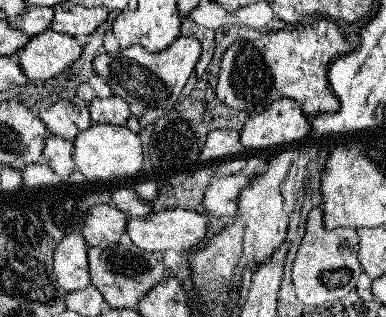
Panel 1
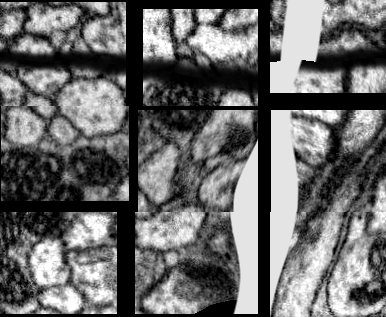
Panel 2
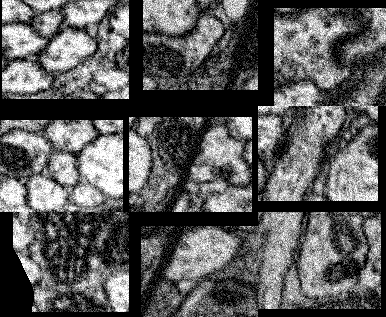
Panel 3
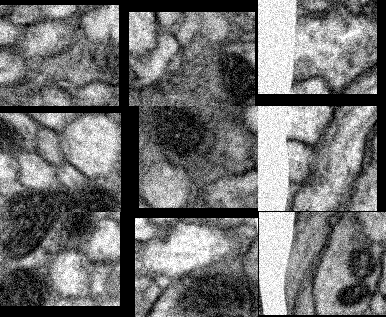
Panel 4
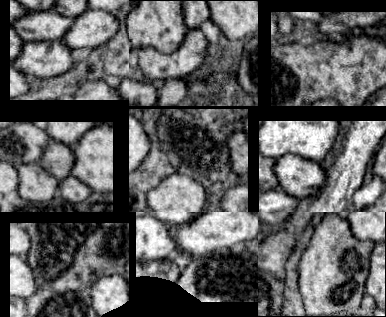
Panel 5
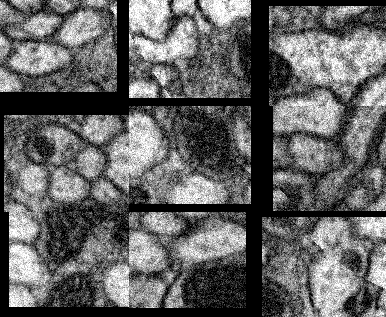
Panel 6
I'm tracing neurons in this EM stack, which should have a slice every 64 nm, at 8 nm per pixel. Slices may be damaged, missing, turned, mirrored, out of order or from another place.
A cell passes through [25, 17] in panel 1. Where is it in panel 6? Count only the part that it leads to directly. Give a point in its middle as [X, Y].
[66, 2]

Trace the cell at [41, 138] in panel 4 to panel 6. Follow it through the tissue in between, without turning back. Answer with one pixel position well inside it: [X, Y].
[90, 163]

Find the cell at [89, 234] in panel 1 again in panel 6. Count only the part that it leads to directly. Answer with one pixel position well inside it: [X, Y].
[141, 255]

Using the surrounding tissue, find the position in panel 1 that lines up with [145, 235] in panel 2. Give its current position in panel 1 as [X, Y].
[146, 237]

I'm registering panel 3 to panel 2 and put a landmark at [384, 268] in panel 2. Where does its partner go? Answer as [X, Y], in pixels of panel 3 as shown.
[351, 248]

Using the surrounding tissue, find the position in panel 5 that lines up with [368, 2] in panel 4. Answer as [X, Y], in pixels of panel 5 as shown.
[370, 23]

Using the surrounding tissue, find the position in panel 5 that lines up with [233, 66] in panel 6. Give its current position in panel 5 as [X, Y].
[247, 81]

